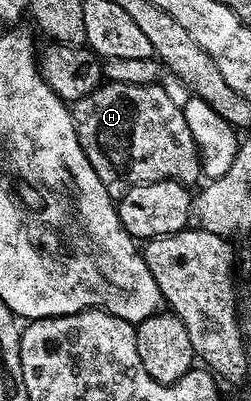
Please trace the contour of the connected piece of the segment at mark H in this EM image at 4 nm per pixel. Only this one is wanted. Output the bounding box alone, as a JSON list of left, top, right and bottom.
[71,81,202,200]

